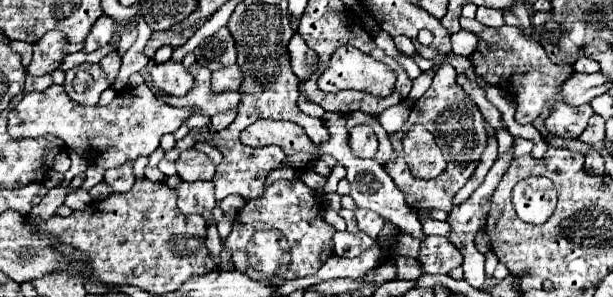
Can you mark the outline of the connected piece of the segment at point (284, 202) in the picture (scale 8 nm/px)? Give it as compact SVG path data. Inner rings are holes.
M276 180L270 184L264 192L262 198L246 202L246 206L236 214L232 232L226 238L226 246L232 250L232 260L238 272L246 272L248 258L246 258L246 244L250 242L252 234L256 230L266 230L266 228L278 228L288 244L290 244L290 254L292 254L292 267L288 278L304 278L306 275L312 275L320 270L320 252L322 248L332 240L334 228L324 222L322 218L324 206L320 200L312 196L312 190L300 180Z

